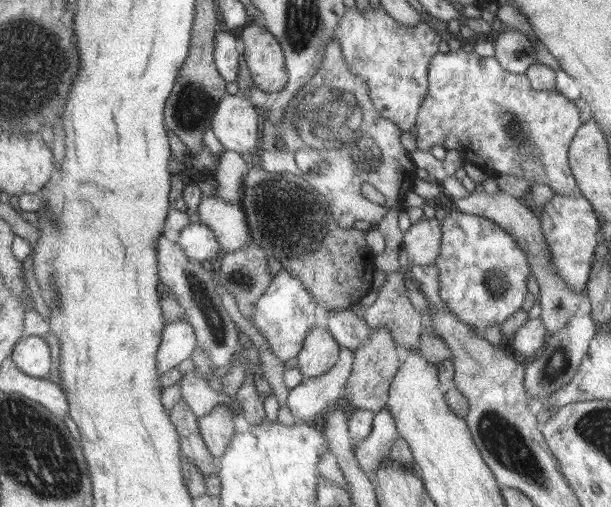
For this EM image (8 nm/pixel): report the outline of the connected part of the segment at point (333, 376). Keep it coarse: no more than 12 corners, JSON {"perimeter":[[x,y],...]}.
{"perimeter":[[342,347],[323,375],[290,390],[286,406],[298,425],[344,402],[355,351]]}

